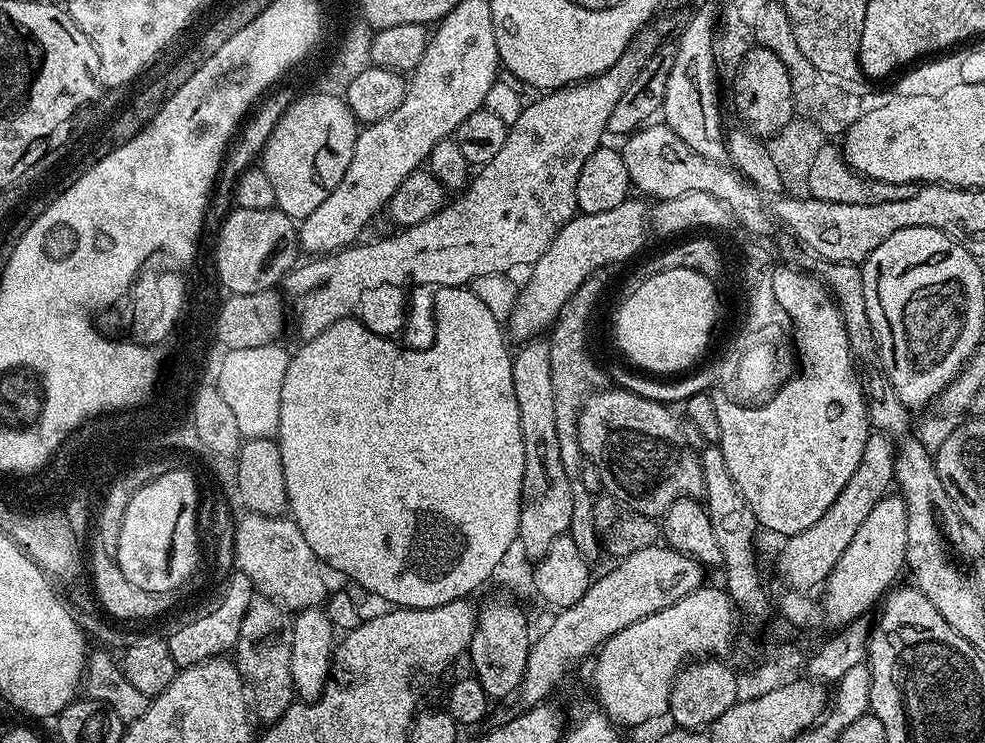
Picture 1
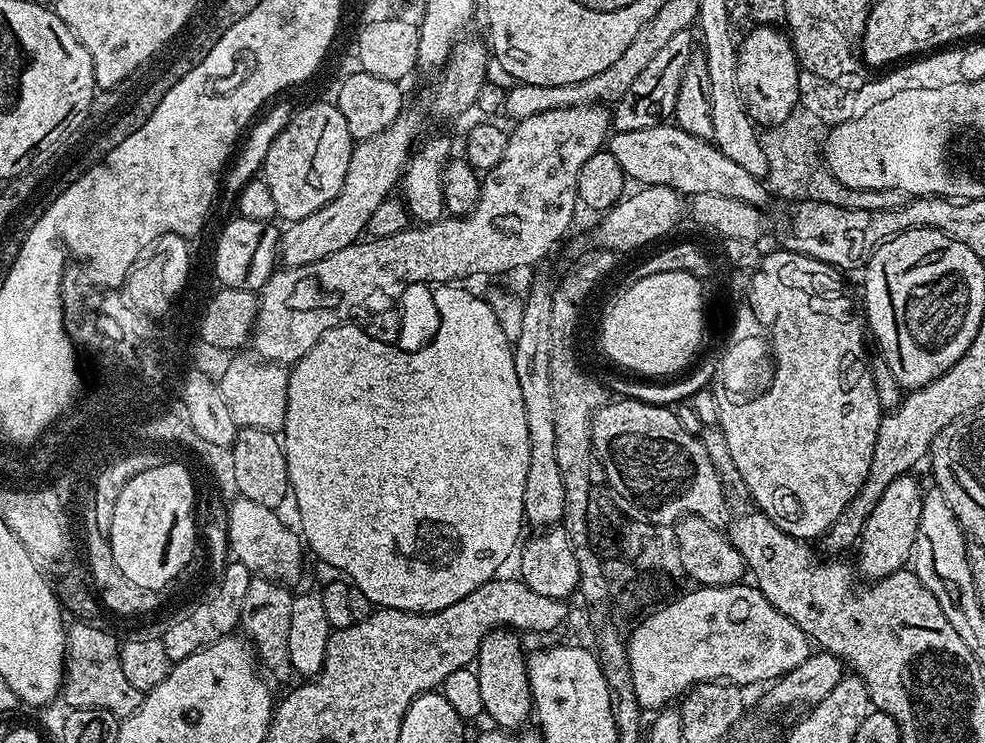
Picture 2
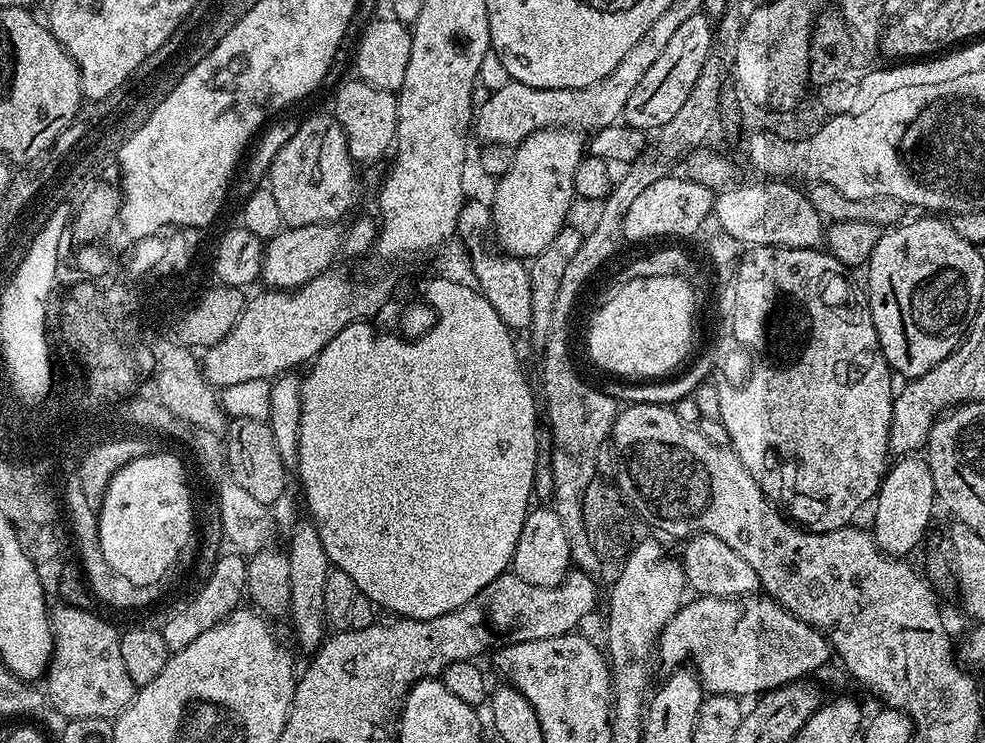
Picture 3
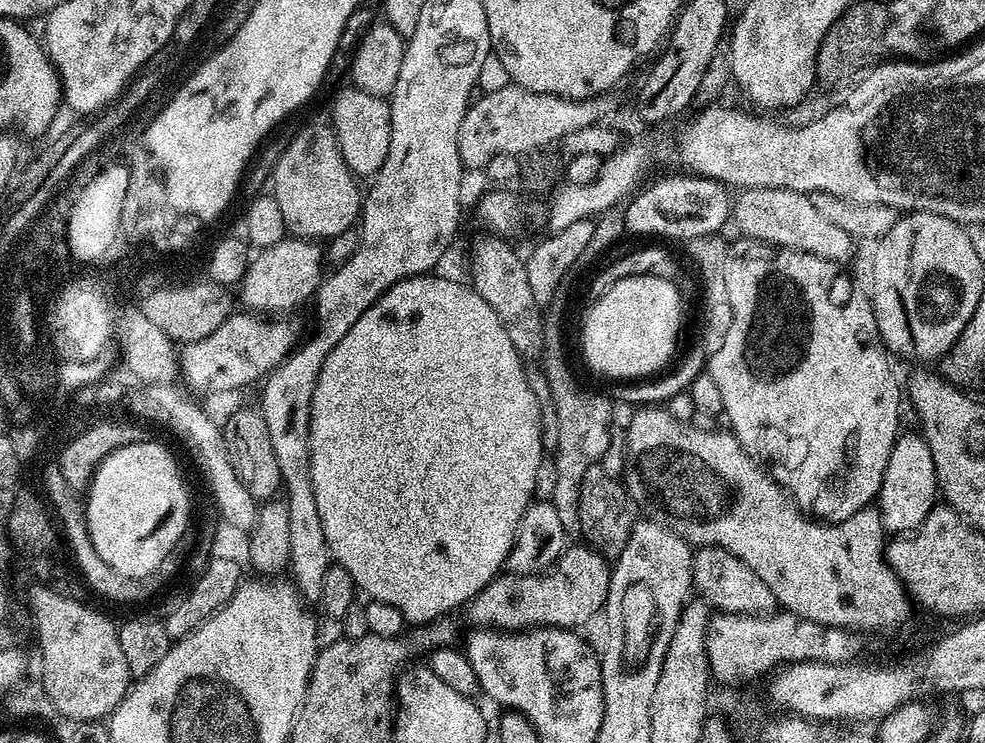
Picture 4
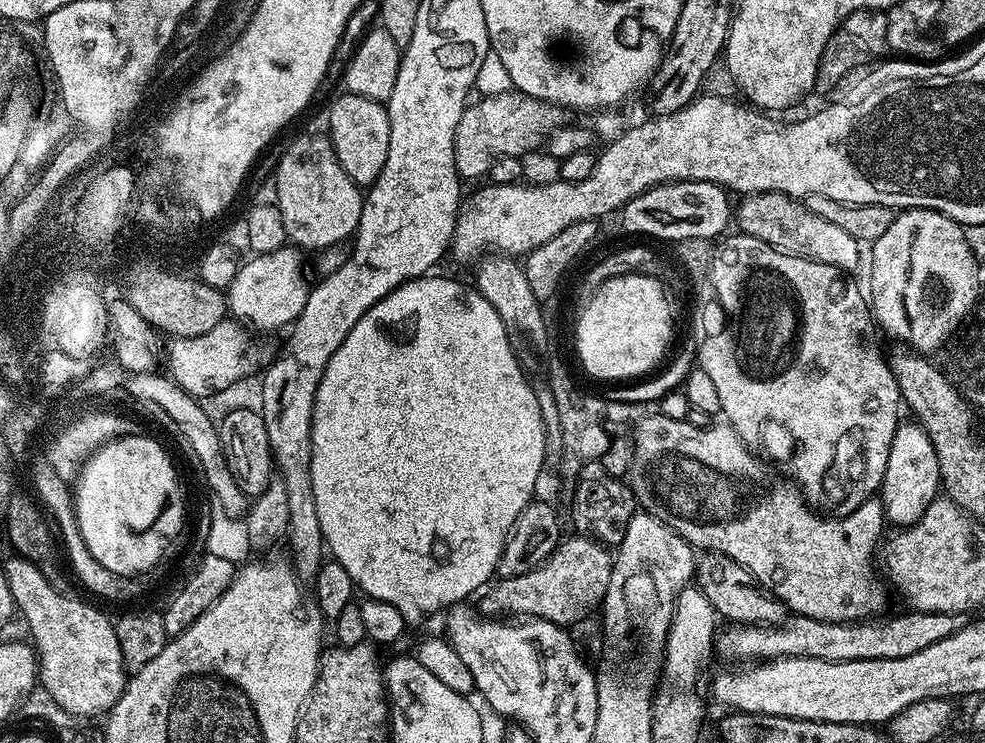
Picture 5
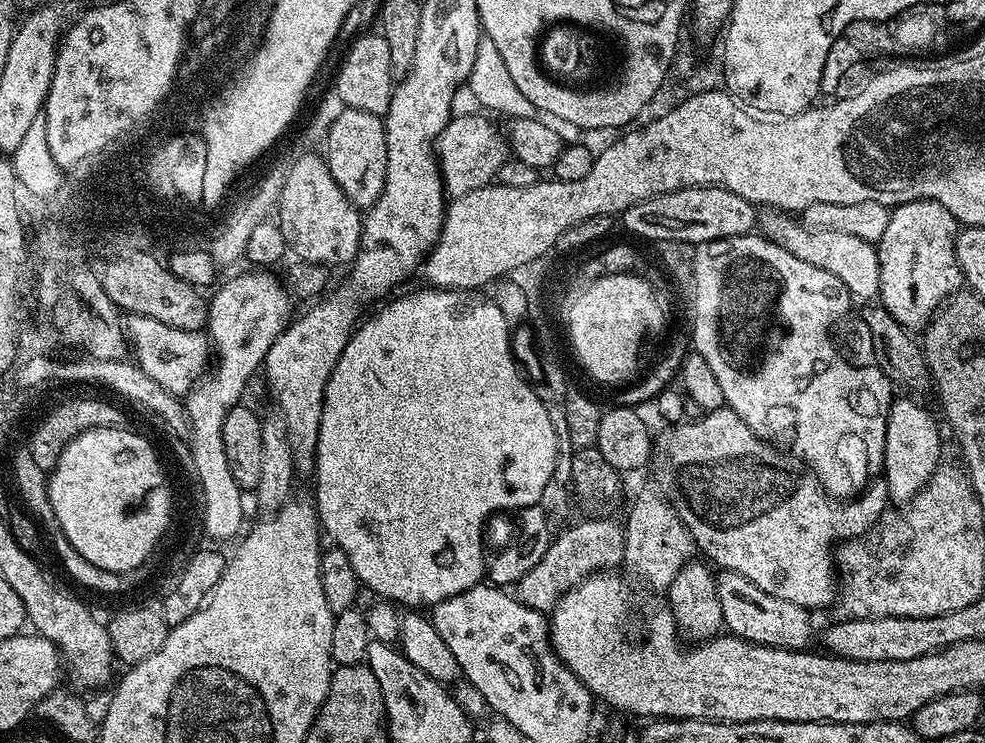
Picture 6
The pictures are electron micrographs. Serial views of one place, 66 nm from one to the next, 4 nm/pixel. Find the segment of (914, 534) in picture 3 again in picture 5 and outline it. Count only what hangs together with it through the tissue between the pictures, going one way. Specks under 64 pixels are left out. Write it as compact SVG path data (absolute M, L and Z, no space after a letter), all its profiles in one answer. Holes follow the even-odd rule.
M901 423L894 434L886 474L882 478L878 493L878 499L884 504L887 523L896 524L892 526L916 524L918 518L932 505L933 500L937 499L942 488L938 454L923 427L919 423L911 423Z

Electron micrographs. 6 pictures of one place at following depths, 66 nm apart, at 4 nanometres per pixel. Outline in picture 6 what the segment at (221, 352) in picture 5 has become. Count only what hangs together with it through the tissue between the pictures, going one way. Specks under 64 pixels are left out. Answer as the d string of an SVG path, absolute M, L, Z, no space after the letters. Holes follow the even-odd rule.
M129 315L126 320L126 335L131 351L136 351L135 363L158 387L172 396L187 397L209 367L210 341L203 331L178 330L174 326L166 326L166 322L158 322L158 318Z

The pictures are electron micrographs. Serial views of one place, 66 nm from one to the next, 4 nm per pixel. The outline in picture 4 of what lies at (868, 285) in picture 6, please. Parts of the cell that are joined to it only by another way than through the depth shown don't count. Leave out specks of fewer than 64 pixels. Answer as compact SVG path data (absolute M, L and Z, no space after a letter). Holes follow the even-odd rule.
M746 188L735 197L730 216L736 220L741 237L760 240L777 248L788 248L791 252L814 254L818 258L848 262L852 256L854 241L838 226L833 226L810 202L807 194L789 188Z

